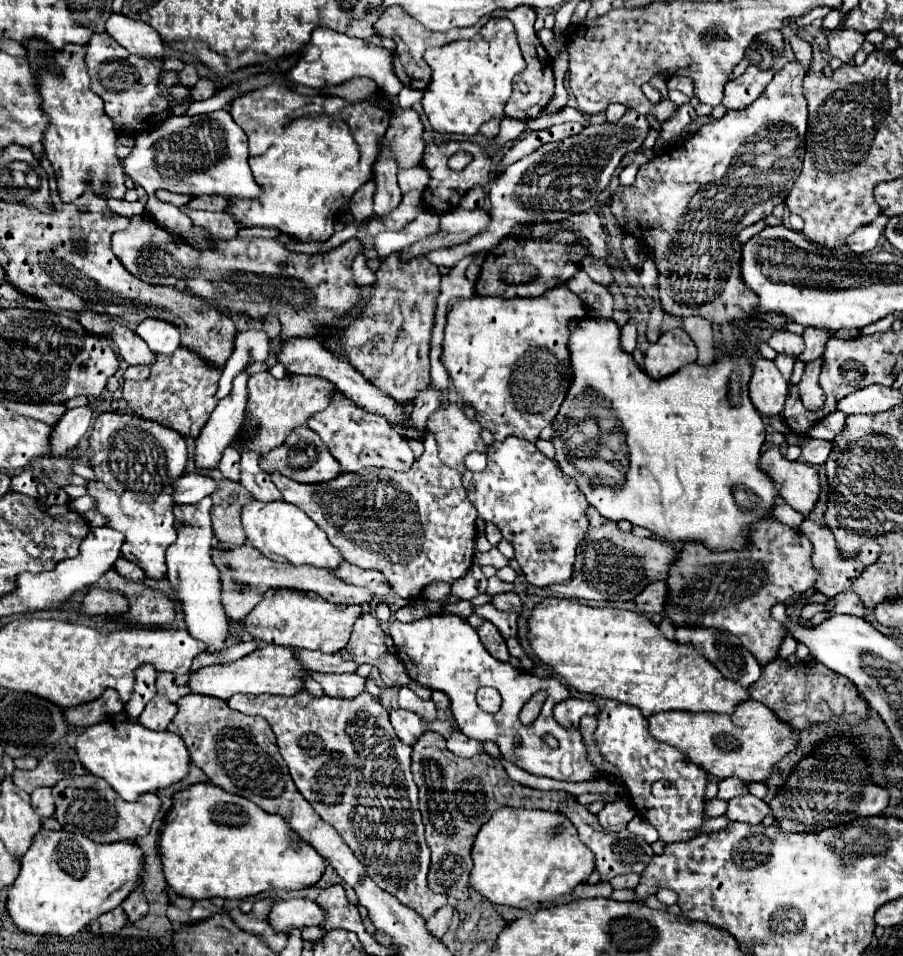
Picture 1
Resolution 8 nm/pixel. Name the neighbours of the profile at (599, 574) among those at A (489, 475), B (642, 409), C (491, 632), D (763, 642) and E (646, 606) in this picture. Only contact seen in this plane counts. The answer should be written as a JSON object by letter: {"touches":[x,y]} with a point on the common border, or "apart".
{"A":{"touches":[580,545]},"B":{"touches":[601,514]},"C":"apart","D":{"touches":[669,564]},"E":{"touches":[646,585]}}

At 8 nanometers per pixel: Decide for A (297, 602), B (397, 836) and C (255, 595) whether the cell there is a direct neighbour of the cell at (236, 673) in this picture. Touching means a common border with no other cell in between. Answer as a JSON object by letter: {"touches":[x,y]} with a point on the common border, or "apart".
{"A":{"touches":[278,644]},"B":{"touches":[265,693]},"C":"apart"}

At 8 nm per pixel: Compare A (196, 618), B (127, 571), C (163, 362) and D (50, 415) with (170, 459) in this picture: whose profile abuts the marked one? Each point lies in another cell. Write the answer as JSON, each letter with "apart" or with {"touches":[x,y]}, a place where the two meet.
{"A":{"touches":[174,541]},"B":{"touches":[135,563]},"C":{"touches":[158,422]},"D":"apart"}

